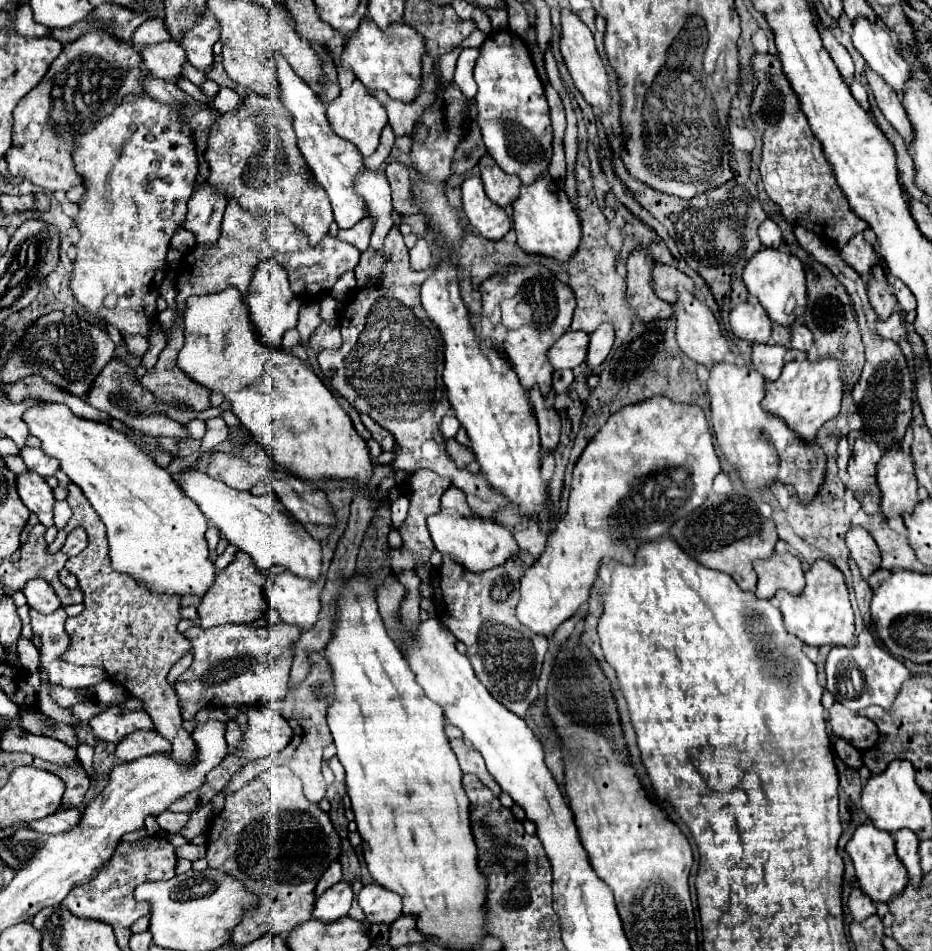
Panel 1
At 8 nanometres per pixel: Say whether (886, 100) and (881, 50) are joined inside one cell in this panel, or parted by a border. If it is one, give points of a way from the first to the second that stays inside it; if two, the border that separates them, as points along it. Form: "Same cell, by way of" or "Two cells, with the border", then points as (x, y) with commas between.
Two cells, with the border (867, 65), (888, 81), (892, 85), (893, 90), (896, 90), (901, 97)

